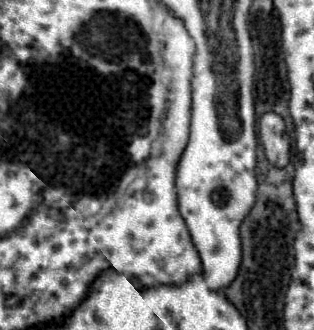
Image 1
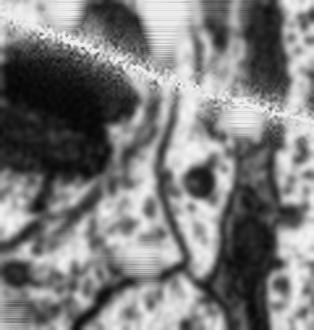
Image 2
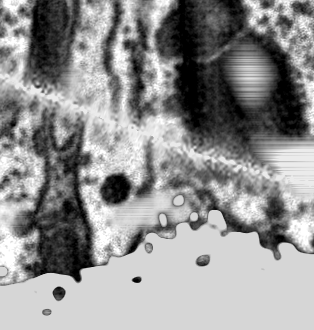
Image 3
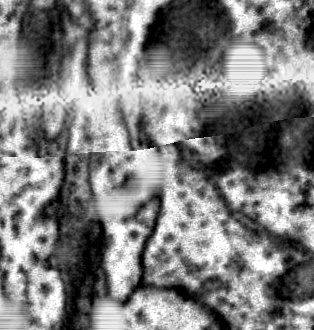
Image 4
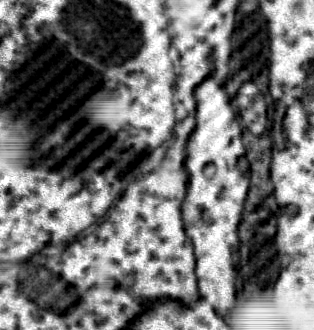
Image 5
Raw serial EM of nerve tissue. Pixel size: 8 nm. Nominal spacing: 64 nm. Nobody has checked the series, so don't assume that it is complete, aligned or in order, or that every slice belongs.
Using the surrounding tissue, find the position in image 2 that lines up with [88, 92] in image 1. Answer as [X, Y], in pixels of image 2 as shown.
[68, 76]

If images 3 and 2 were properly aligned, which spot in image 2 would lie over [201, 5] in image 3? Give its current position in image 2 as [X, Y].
[112, 14]

